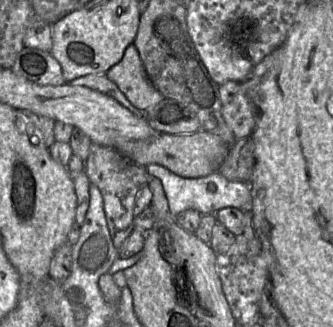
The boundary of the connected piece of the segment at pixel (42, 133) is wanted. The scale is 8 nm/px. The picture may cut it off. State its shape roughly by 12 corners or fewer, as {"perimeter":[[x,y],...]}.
{"perimeter":[[16,111],[16,126],[33,145],[55,141],[53,119]]}

